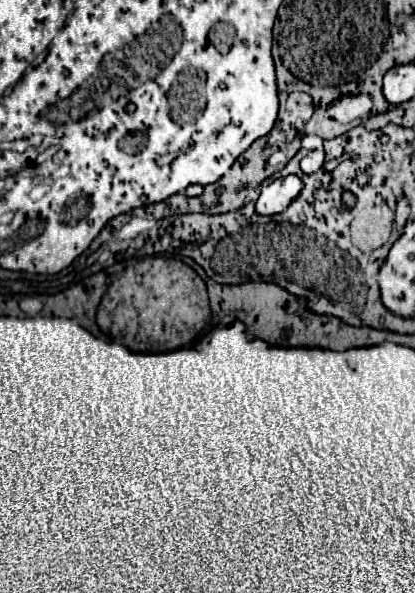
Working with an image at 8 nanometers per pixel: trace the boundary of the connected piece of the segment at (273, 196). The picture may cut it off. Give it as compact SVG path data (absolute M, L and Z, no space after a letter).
M287 175L287 177L275 179L267 187L263 187L263 191L255 203L255 211L259 215L281 213L299 195L301 189L303 189L303 183L297 175Z

